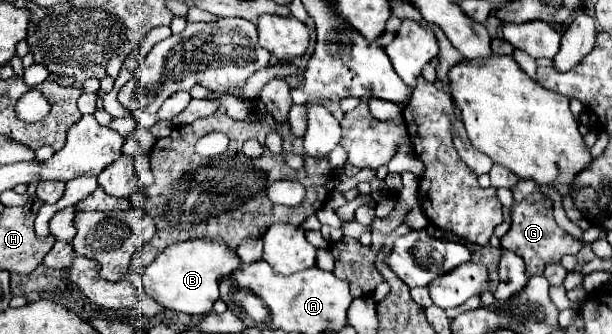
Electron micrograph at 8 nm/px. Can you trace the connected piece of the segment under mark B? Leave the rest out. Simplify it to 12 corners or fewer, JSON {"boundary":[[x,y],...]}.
{"boundary":[[223,241],[161,251],[141,287],[165,309],[205,315],[241,259]]}

